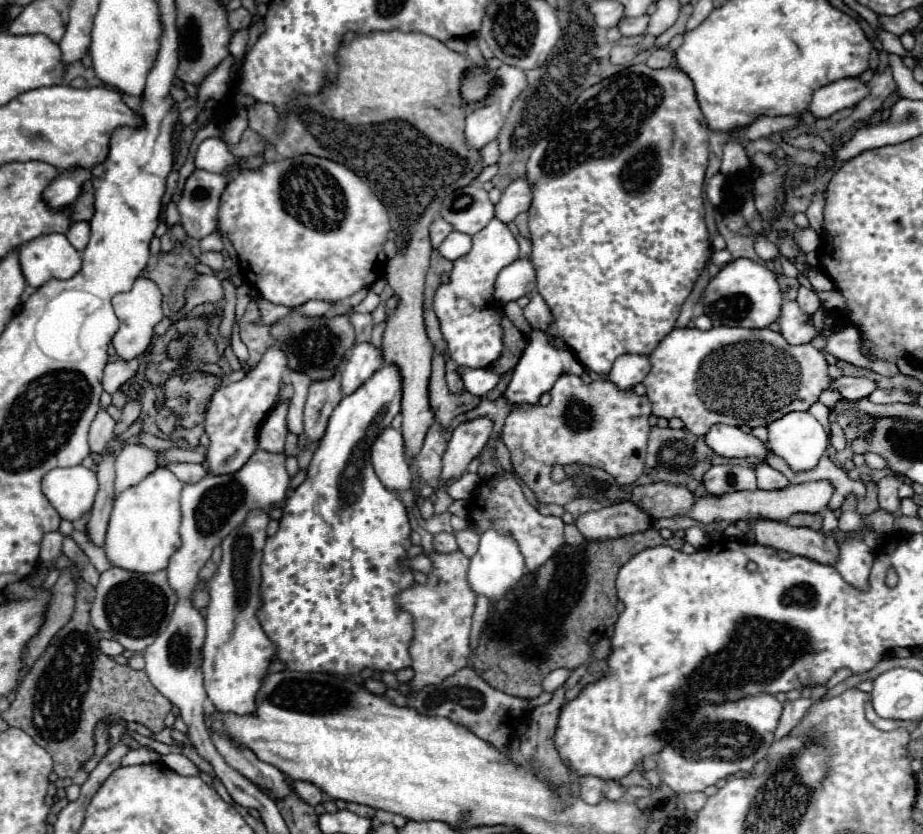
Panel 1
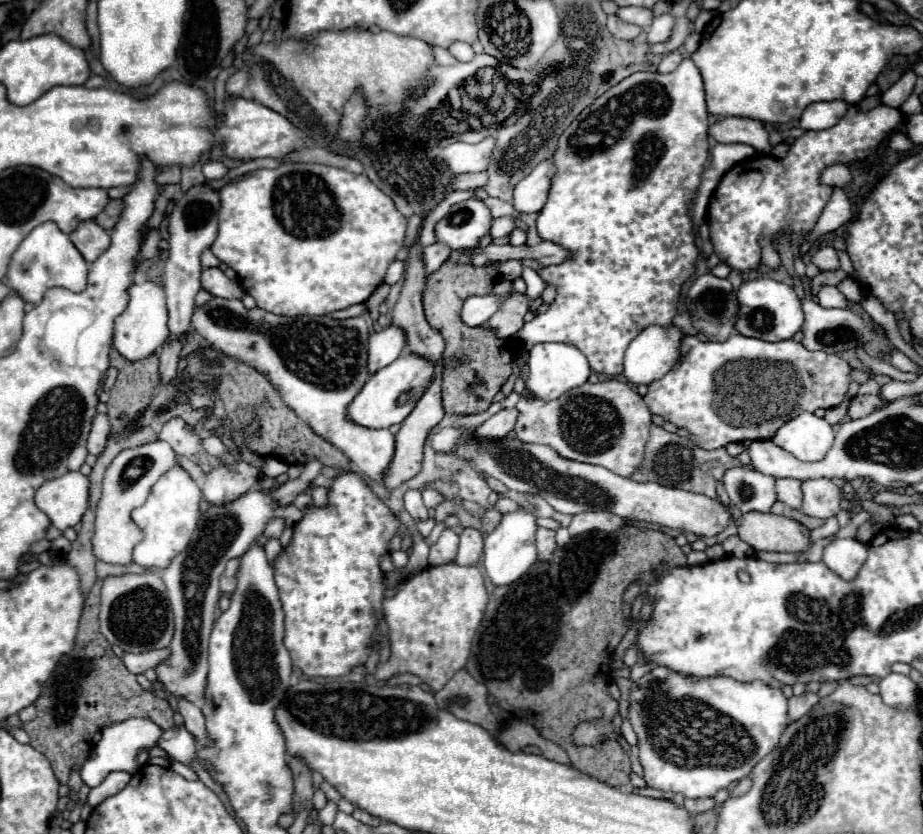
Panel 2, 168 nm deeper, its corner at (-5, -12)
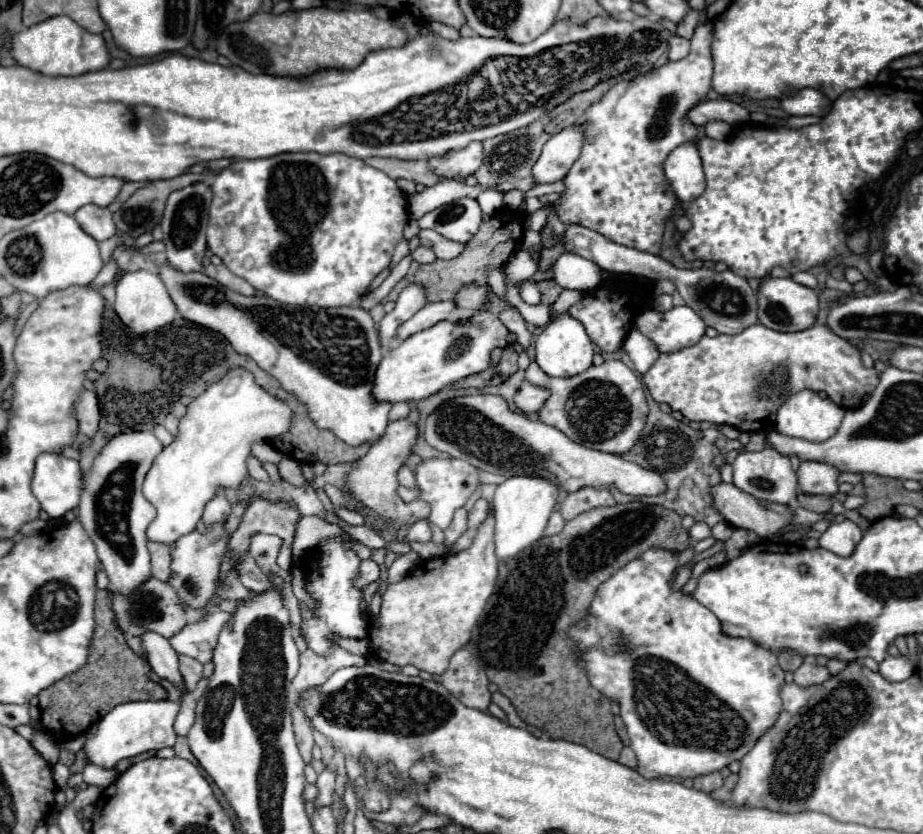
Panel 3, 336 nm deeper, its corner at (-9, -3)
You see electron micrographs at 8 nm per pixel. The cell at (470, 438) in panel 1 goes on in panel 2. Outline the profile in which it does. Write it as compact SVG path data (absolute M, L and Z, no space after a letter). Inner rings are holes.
M512 408L512 410L500 410L496 416L488 418L480 426L476 426L470 432L470 436L474 436L474 440L500 440L500 438L508 436L510 430L514 428L516 416L518 416L516 408Z

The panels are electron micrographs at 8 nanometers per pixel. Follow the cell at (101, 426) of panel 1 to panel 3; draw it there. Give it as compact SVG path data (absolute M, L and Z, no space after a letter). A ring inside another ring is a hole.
M84 389L76 403L74 403L74 411L76 411L76 419L78 419L78 429L80 433L84 433L86 437L92 437L98 429L98 421L100 421L100 407L98 407L98 397L94 395L92 389Z

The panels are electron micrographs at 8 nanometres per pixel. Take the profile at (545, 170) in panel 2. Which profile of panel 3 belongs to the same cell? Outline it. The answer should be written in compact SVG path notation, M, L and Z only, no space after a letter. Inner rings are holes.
M572 125L556 133L542 149L540 159L532 167L536 183L554 183L564 179L574 161L578 159L584 143L582 125Z

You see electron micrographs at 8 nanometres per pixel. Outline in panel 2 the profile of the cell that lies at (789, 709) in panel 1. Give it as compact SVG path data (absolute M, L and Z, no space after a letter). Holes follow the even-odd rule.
M806 692L802 698L794 698L794 696L792 696L790 702L788 702L788 718L790 718L790 722L800 720L806 712L810 712L810 708L812 708L814 704L818 704L818 696L816 696L816 694Z

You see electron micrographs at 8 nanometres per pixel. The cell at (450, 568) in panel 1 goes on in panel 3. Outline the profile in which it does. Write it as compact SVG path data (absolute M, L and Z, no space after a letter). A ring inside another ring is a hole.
M488 515L466 551L420 563L400 583L388 585L376 617L380 625L368 629L372 655L394 665L414 665L432 675L444 673L450 657L470 641L470 633L494 593L496 577L494 517Z

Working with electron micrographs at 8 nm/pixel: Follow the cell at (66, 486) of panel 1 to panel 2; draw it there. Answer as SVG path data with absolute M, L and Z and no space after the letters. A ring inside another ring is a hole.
M68 472L48 480L36 490L36 506L48 514L52 524L62 532L80 524L88 510L88 498L90 480L80 472Z

